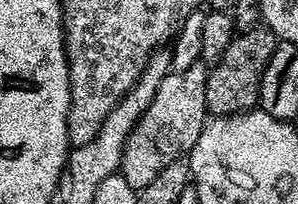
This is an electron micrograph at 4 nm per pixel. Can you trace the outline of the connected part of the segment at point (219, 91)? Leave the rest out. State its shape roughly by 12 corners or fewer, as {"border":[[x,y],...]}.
{"border":[[265,25],[235,34],[209,68],[206,109],[258,107],[279,42]]}

